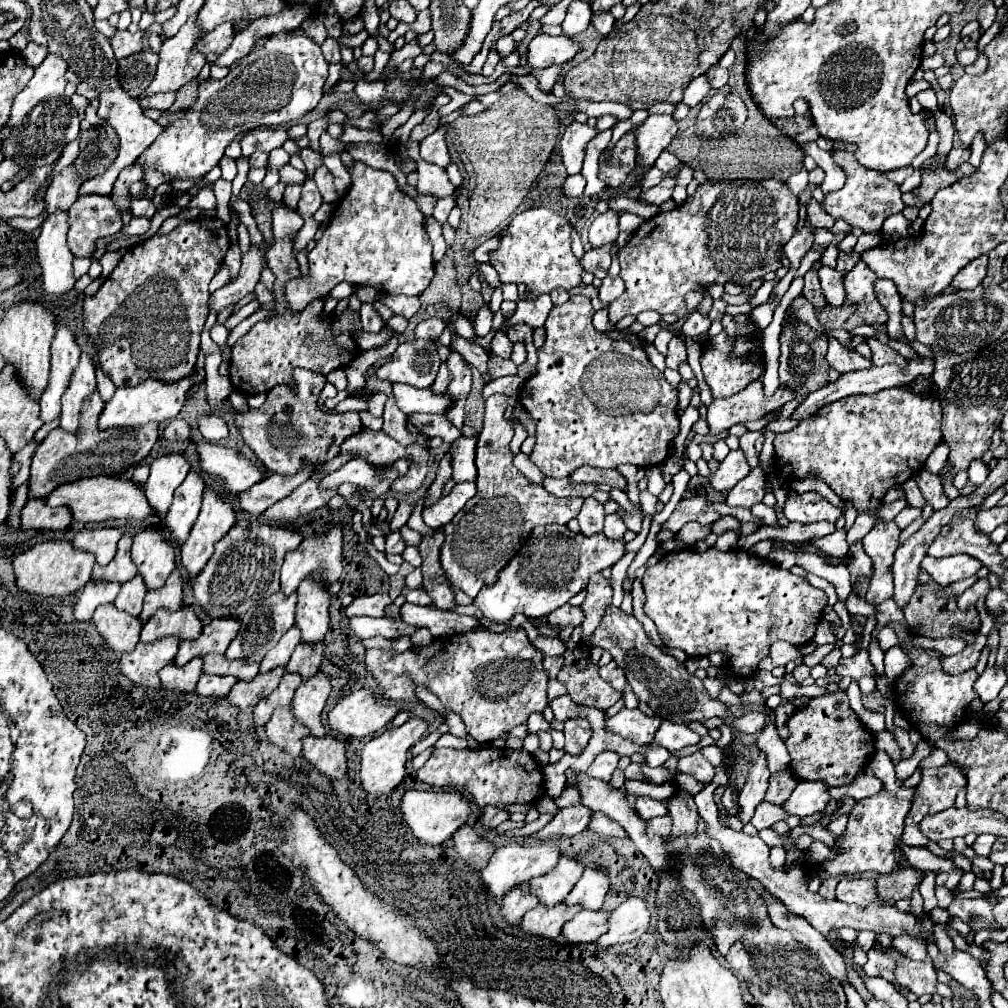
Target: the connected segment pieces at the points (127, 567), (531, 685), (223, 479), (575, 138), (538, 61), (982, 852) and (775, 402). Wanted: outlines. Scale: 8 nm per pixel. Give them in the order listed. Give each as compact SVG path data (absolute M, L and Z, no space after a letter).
M122 536L114 560L108 566L96 564L92 572L92 580L112 580L118 584L132 580L132 576L136 576L136 566L130 560L130 544L132 544L132 536Z
M510 626L500 634L488 632L484 628L476 628L464 634L434 638L428 646L412 646L406 652L396 652L394 648L366 650L366 670L378 682L380 696L386 700L424 706L416 696L416 688L418 686L428 688L432 694L440 698L446 710L458 714L464 720L468 734L482 744L492 742L502 734L510 732L512 728L526 724L530 714L544 712L544 708L548 706L548 696L546 696L548 674L542 666L542 652L530 644L524 628Z
M198 442L196 452L202 474L220 482L220 486L228 494L242 492L254 486L258 480L264 480L264 474L234 448Z
M570 124L564 130L564 136L560 140L560 152L562 152L562 162L568 174L578 174L582 170L586 144L598 133L596 128L588 124Z
M538 34L526 50L528 68L548 68L552 64L564 64L580 50L580 46L568 36Z
M992 834L979 835L972 848L979 856L988 857L992 851L992 845L996 839L997 837Z
M754 380L754 382L750 382L742 392L730 396L730 398L718 398L718 400L714 400L714 402L708 406L708 418L706 418L706 420L708 420L710 434L712 434L712 436L718 436L720 432L730 430L734 424L744 424L744 422L750 422L750 420L760 420L764 414L768 414L768 412L784 406L784 404L790 402L792 398L794 398L792 392L790 392L788 388L784 388L784 386L780 386L772 398L766 398L764 392L762 392L762 382L760 382L760 380Z

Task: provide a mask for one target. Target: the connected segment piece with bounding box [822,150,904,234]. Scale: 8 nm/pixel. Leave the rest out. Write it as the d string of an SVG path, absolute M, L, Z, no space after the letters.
M834 150L832 156L834 156L834 162L846 172L846 184L840 190L824 196L822 210L828 212L834 220L844 220L852 228L860 228L866 234L880 234L884 220L896 212L902 212L902 208L904 208L900 186L896 182L888 180L886 174L864 168L856 160L856 156L848 150Z

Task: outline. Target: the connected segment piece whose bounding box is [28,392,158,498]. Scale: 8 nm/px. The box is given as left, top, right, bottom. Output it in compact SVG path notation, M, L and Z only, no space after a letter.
M94 392L92 400L82 406L82 424L80 434L68 434L62 428L54 428L44 442L38 446L30 466L30 480L28 480L28 498L44 498L56 486L64 482L74 482L88 476L120 476L130 466L140 464L152 450L158 440L158 424L146 424L138 430L126 428L108 428L98 430L98 416L104 408L98 392Z

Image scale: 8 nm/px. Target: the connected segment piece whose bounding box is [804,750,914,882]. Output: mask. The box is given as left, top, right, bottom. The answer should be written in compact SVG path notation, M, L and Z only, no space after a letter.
M876 750L872 760L868 762L868 766L884 782L884 792L856 802L854 810L850 812L844 834L838 836L838 842L832 848L836 852L836 858L828 860L820 866L812 866L812 868L806 866L804 872L808 872L806 874L808 880L820 878L820 882L824 882L824 880L840 876L840 874L860 874L860 872L868 872L868 870L874 870L878 874L888 874L888 872L904 868L902 862L898 860L898 856L900 856L898 840L904 830L904 816L908 816L908 808L912 806L914 788L902 786L902 782L896 778L894 764L884 750Z

